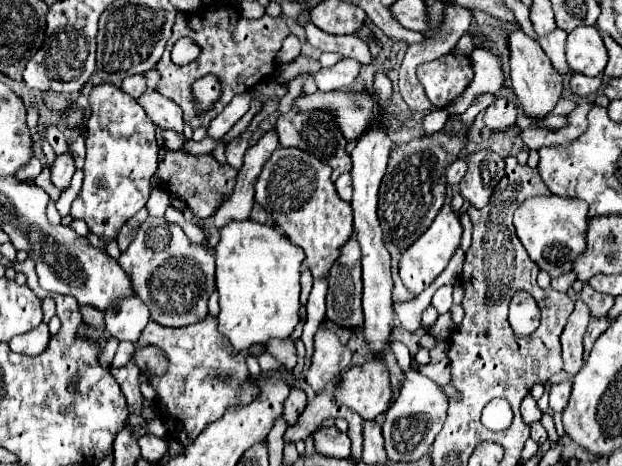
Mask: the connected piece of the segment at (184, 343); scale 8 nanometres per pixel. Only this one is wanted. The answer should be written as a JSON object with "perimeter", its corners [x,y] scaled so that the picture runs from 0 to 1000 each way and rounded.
{"perimeter":[[[342,676],[301,702],[262,702],[240,689],[220,736],[256,740],[272,766],[268,805],[243,813],[243,826],[259,856],[256,878],[272,929],[294,955],[304,955],[336,903],[355,899],[365,873],[394,869],[410,856],[413,835],[400,822],[397,766],[420,762],[426,745],[410,740],[410,749],[397,749],[397,758],[371,758],[371,740],[365,740],[365,723],[352,715],[349,680]]]}

